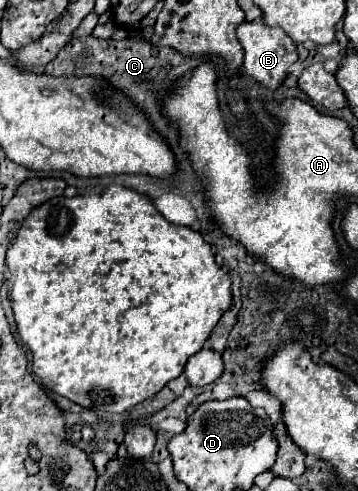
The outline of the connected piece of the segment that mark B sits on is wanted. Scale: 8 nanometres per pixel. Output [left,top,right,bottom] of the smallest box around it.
[237,22,299,90]

